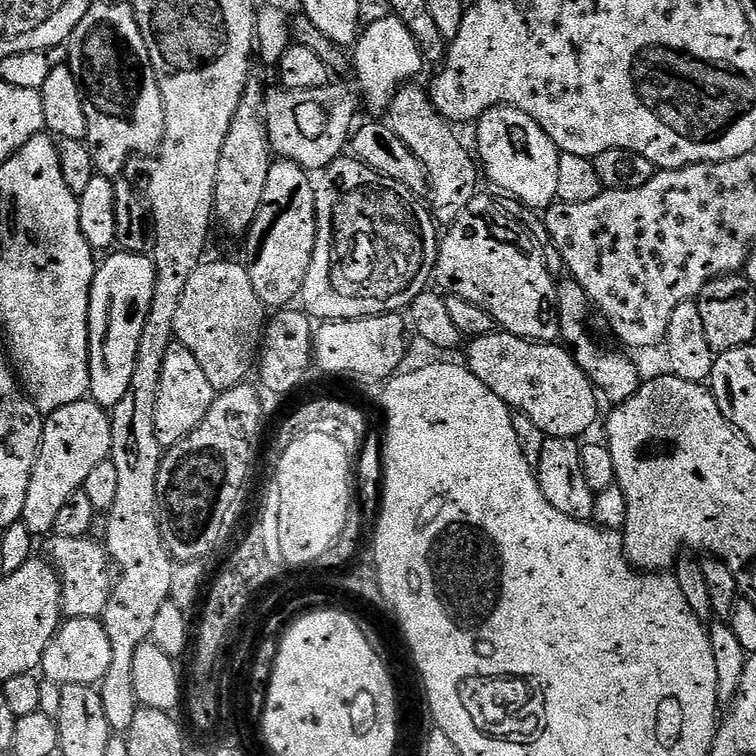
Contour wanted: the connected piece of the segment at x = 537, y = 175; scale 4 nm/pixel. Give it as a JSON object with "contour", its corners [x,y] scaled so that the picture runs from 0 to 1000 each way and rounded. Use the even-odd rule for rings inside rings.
{"contour":[[[671,140],[651,143],[635,155],[628,169],[628,200],[639,231],[642,228],[664,253],[673,254],[698,275],[724,278],[737,269],[738,214],[743,202],[701,151]]]}

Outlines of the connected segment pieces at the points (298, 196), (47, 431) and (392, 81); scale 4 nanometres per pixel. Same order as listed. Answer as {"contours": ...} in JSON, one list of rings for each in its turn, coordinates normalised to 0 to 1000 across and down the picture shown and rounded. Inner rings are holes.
{"contours":[[[[385,214],[361,216],[352,235],[349,270],[366,270],[370,282],[354,302],[339,345],[331,349],[336,389],[351,409],[380,409],[396,393],[418,329],[418,243],[407,234],[406,221]]],[[[119,526],[93,532],[93,537],[62,546],[53,602],[42,623],[38,663],[58,660],[63,667],[79,669],[94,660],[99,651],[107,649],[111,639],[120,632],[122,623],[147,604],[149,565],[149,552]]],[[[512,19],[478,41],[467,62],[471,114],[491,160],[507,160],[522,131],[529,108],[561,93],[558,71],[537,32],[520,19]]]]}

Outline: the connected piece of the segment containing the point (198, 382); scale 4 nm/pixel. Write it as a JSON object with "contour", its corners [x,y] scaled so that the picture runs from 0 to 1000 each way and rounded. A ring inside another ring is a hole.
{"contour":[[[237,458],[222,462],[212,504],[209,532],[204,542],[204,569],[213,594],[221,595],[245,582],[270,557],[288,520],[283,511],[278,511],[267,484],[262,484],[262,474],[257,474],[251,463]]]}

